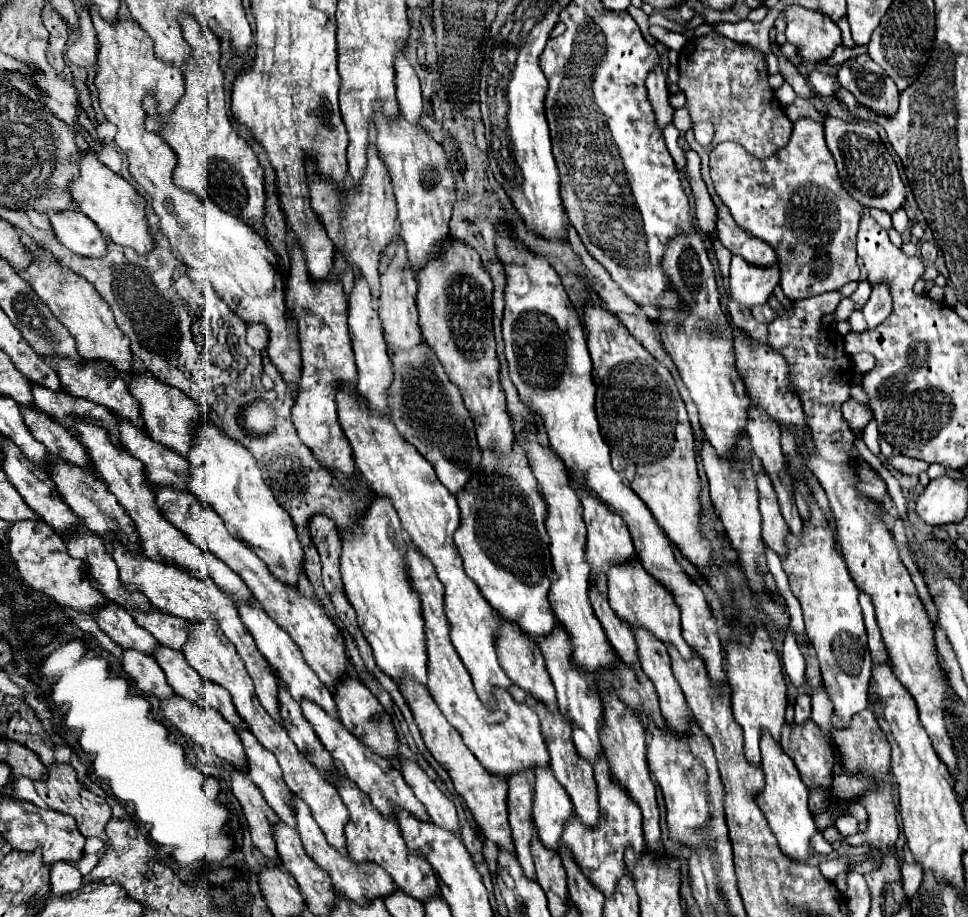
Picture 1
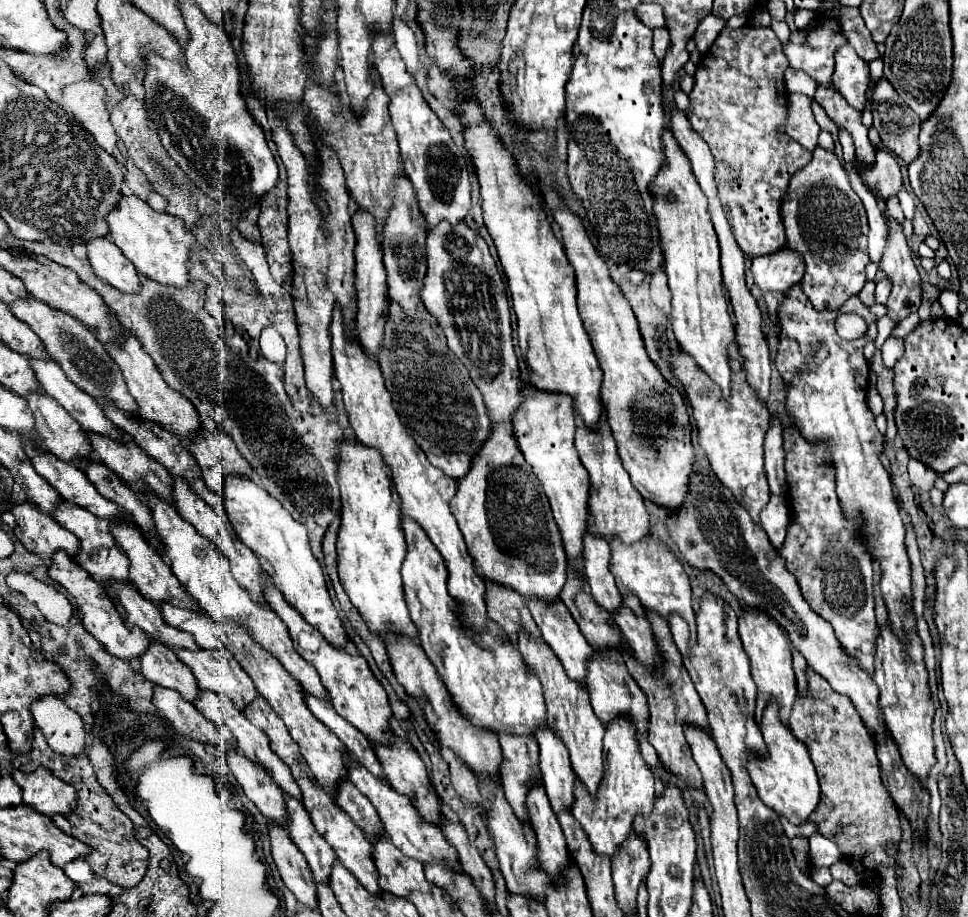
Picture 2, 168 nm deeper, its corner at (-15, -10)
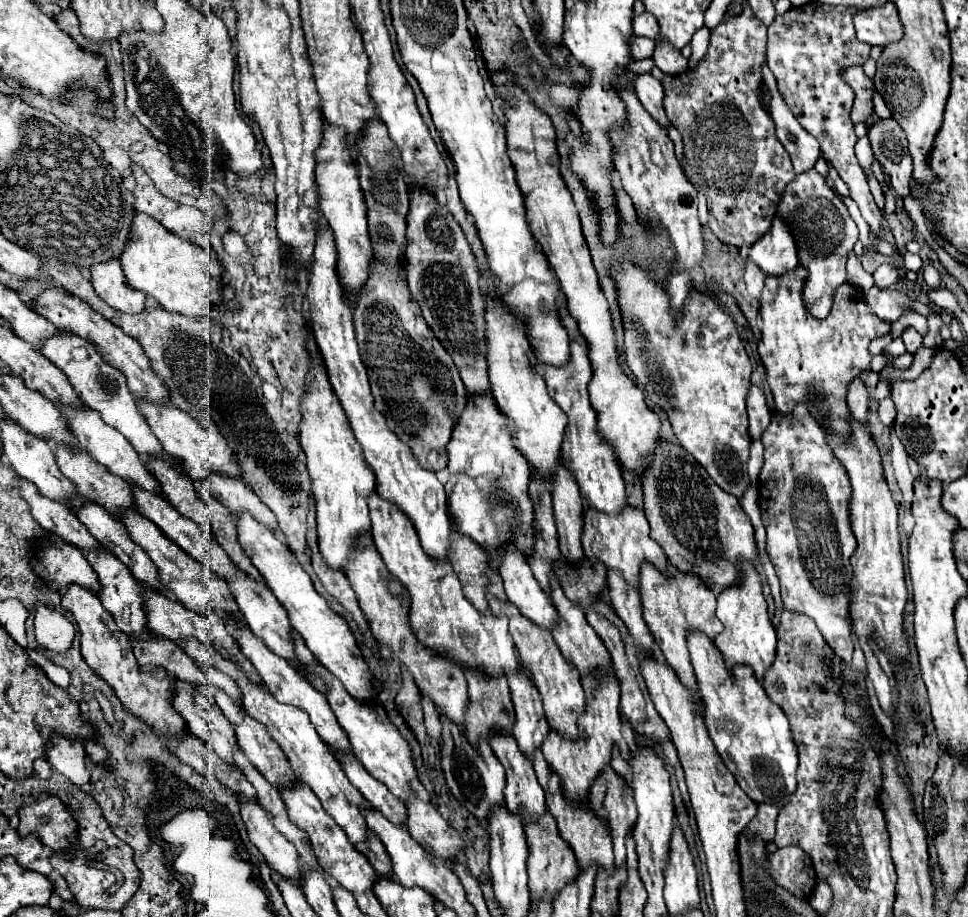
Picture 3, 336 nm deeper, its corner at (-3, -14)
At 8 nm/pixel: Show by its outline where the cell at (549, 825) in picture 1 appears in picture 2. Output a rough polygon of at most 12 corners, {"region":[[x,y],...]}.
{"region":[[551,728],[537,742],[555,814],[571,812],[577,778]]}

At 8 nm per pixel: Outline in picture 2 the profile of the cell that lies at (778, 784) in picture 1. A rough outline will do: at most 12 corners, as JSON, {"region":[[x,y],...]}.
{"region":[[767,706],[761,732],[769,756],[751,758],[763,804],[791,824],[819,802],[815,766]]}

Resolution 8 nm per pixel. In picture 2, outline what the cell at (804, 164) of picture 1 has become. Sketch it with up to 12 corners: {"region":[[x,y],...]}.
{"region":[[817,146],[781,198],[801,288],[837,310],[867,282],[867,214]]}

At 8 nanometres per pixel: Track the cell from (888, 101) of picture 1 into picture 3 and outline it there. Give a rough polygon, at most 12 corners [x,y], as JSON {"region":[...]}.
{"region":[[895,120],[869,130],[875,158],[891,186],[905,198],[913,162]]}

